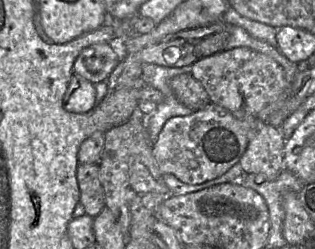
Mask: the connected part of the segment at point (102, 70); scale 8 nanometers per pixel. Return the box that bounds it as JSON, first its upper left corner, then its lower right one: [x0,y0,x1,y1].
[73,43,119,84]

